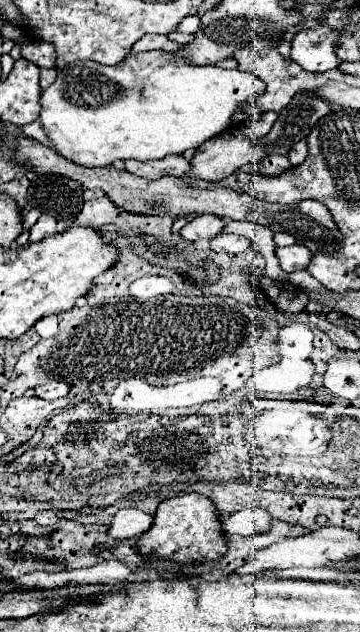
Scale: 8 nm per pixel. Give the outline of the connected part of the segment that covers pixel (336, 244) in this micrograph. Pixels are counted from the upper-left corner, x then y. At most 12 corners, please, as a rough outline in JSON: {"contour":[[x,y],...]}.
{"contour":[[33,138],[17,162],[101,188],[133,214],[215,214],[335,254],[341,232],[315,200],[267,204],[181,178],[83,168]]}

